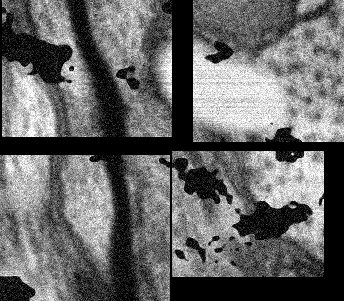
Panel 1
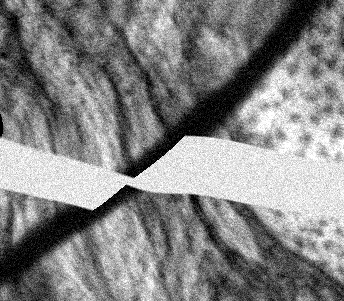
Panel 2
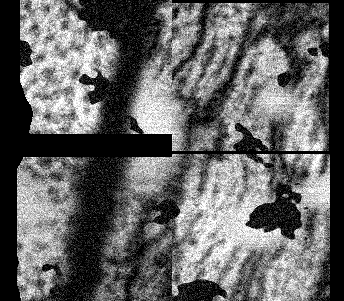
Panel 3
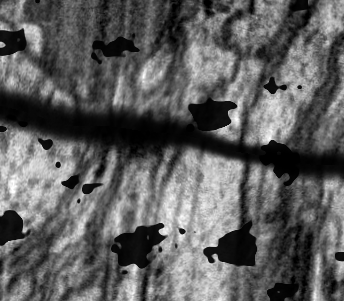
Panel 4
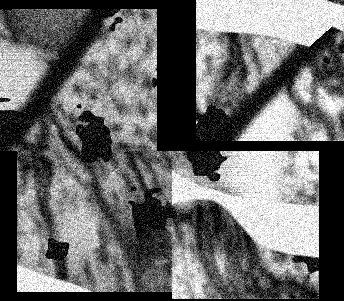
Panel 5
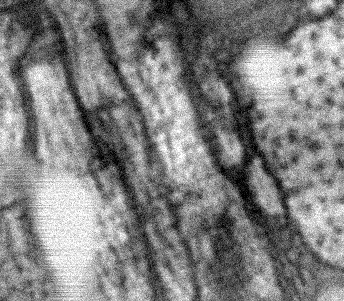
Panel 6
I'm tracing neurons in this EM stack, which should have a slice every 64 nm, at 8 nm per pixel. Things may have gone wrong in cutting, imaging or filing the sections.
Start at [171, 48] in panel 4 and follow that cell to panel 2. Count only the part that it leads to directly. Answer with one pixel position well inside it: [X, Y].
[212, 45]

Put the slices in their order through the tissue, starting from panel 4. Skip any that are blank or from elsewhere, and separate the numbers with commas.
4, 2, 1, 5, 3, 6

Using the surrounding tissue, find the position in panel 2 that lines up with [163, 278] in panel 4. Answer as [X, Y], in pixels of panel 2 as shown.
[165, 295]

